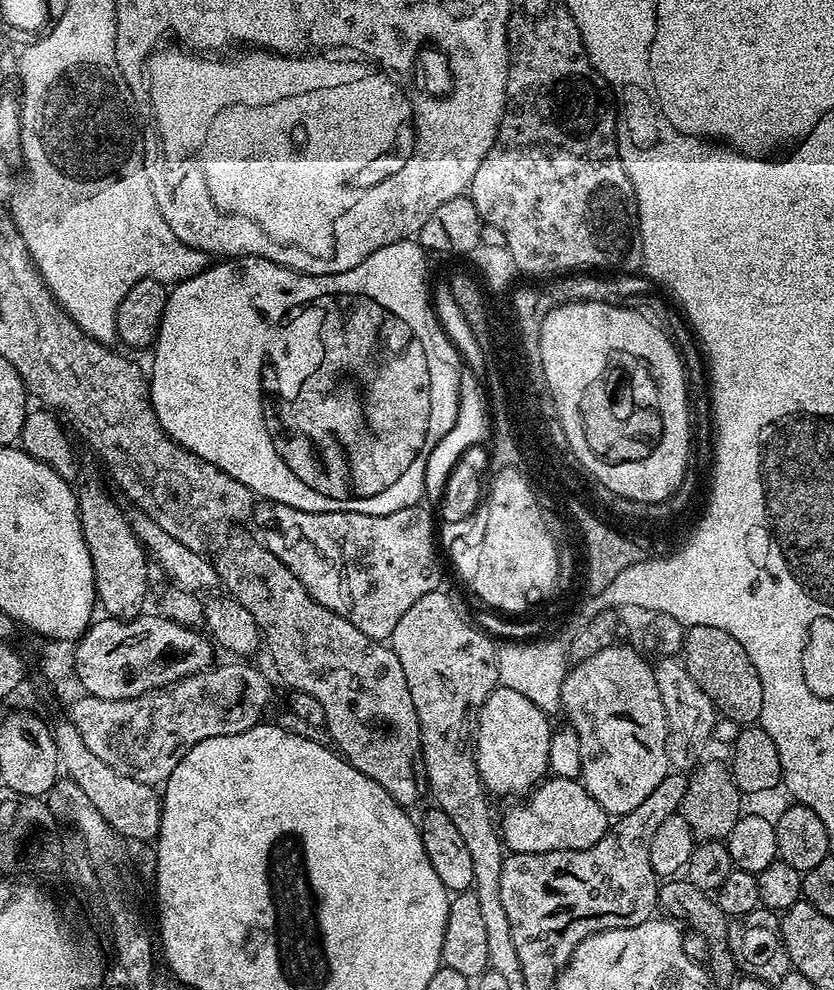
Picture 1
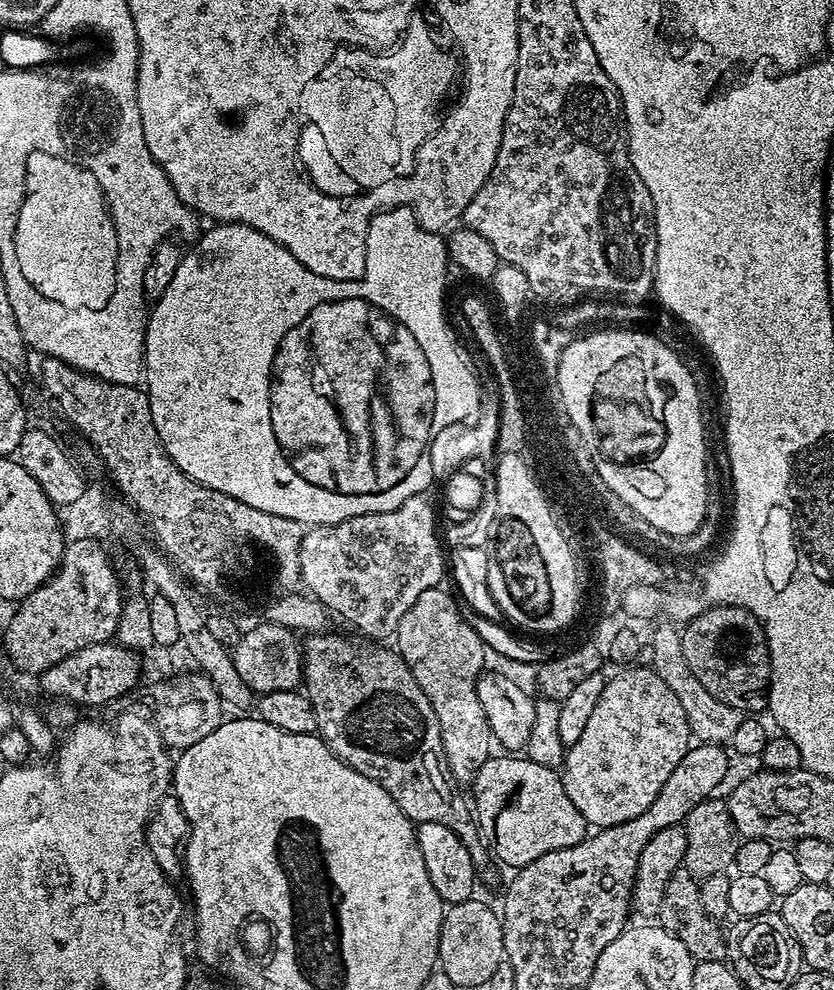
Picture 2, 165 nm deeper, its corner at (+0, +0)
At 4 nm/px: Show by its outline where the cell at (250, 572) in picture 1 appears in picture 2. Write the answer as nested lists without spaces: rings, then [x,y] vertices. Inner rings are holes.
[[[325,630],[319,634],[309,635],[307,639],[303,641],[302,655],[304,658],[304,674],[302,677],[302,684],[306,689],[308,701],[312,703],[316,711],[316,732],[320,739],[324,741],[325,746],[327,746],[344,764],[349,764],[354,770],[358,770],[358,774],[362,774],[366,778],[378,782],[378,786],[382,786],[382,790],[386,790],[386,794],[390,794],[390,798],[394,798],[394,802],[400,807],[402,814],[406,814],[408,820],[415,822],[417,825],[425,824],[426,822],[438,822],[438,826],[446,826],[450,830],[454,830],[454,834],[458,834],[462,846],[466,846],[466,850],[470,854],[472,864],[476,867],[479,883],[481,885],[494,883],[496,880],[497,865],[494,863],[493,853],[490,851],[489,845],[486,843],[477,825],[469,801],[467,799],[464,801],[462,797],[455,796],[455,794],[452,793],[454,784],[450,779],[448,765],[444,763],[444,751],[442,750],[442,738],[438,730],[438,718],[434,714],[434,710],[430,706],[426,694],[418,686],[414,674],[408,669],[406,662],[400,657],[399,652],[393,650],[391,647],[388,647],[389,649],[380,648],[384,646],[373,646],[368,642],[360,643],[364,644],[355,644],[350,637],[339,636],[338,633],[332,632],[332,630]]]

